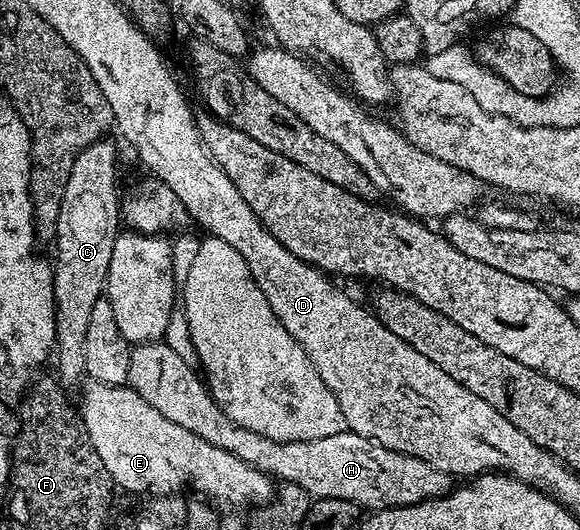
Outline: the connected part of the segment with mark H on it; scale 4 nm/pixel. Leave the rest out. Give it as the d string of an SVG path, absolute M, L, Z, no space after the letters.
M164 340L142 342L130 349L127 359L129 366L128 385L133 387L151 408L159 408L167 420L179 424L179 428L187 428L187 432L195 432L207 444L215 444L215 448L223 448L223 452L231 452L231 456L239 456L248 466L254 466L257 470L264 471L281 482L294 482L299 488L305 490L306 495L313 498L338 498L339 500L351 500L359 508L366 506L366 511L376 512L390 510L396 506L413 506L417 502L423 502L426 498L437 498L440 494L448 494L454 489L454 479L447 472L427 464L427 460L419 460L415 456L404 452L388 450L386 446L380 446L372 441L352 432L332 434L319 440L307 440L306 442L276 442L267 436L259 436L259 432L251 432L247 428L237 426L221 410L221 404L214 400L209 393L202 375L193 368L183 364L176 352L167 346Z

